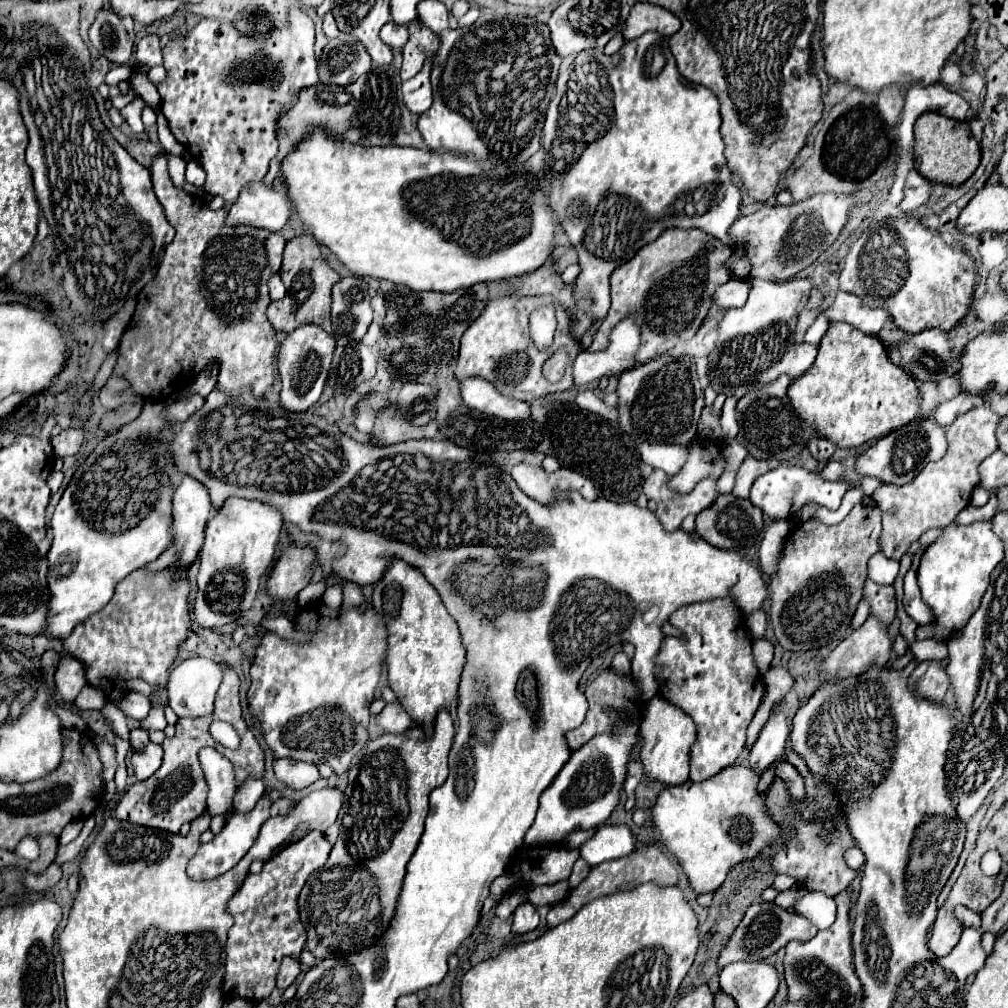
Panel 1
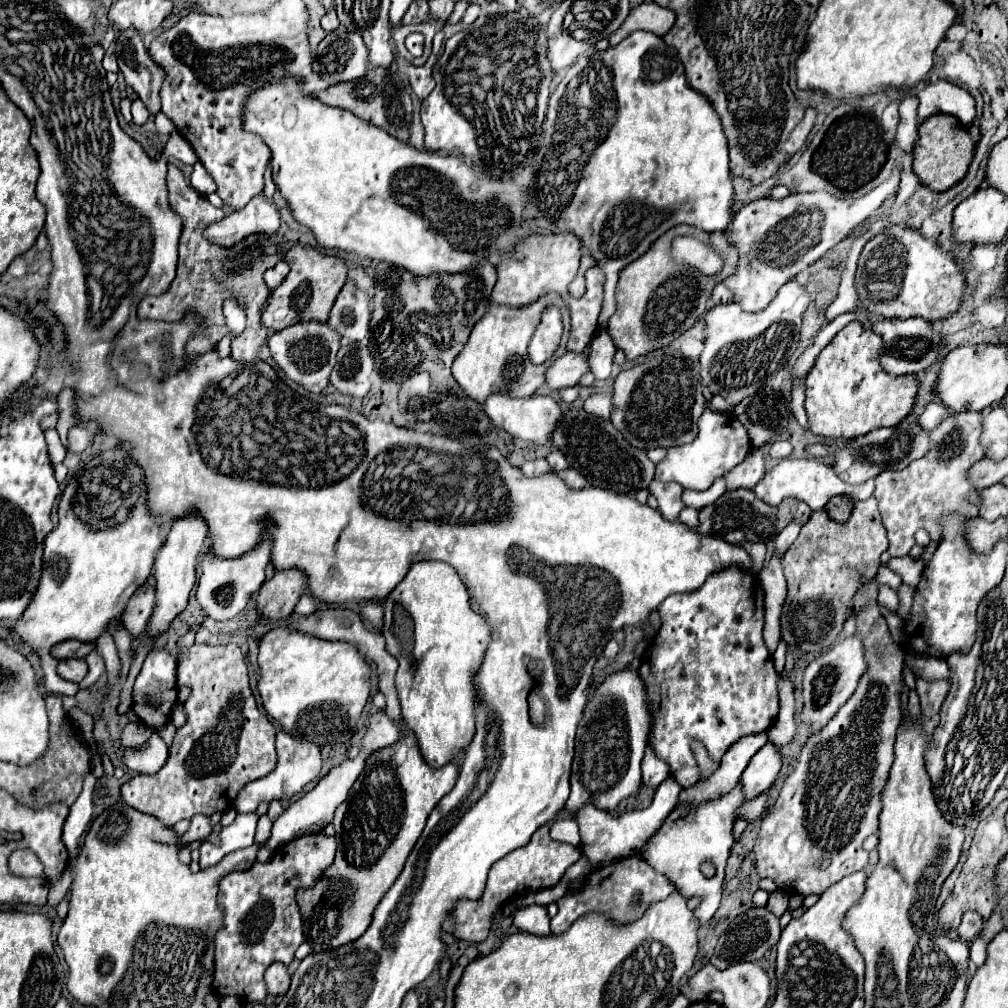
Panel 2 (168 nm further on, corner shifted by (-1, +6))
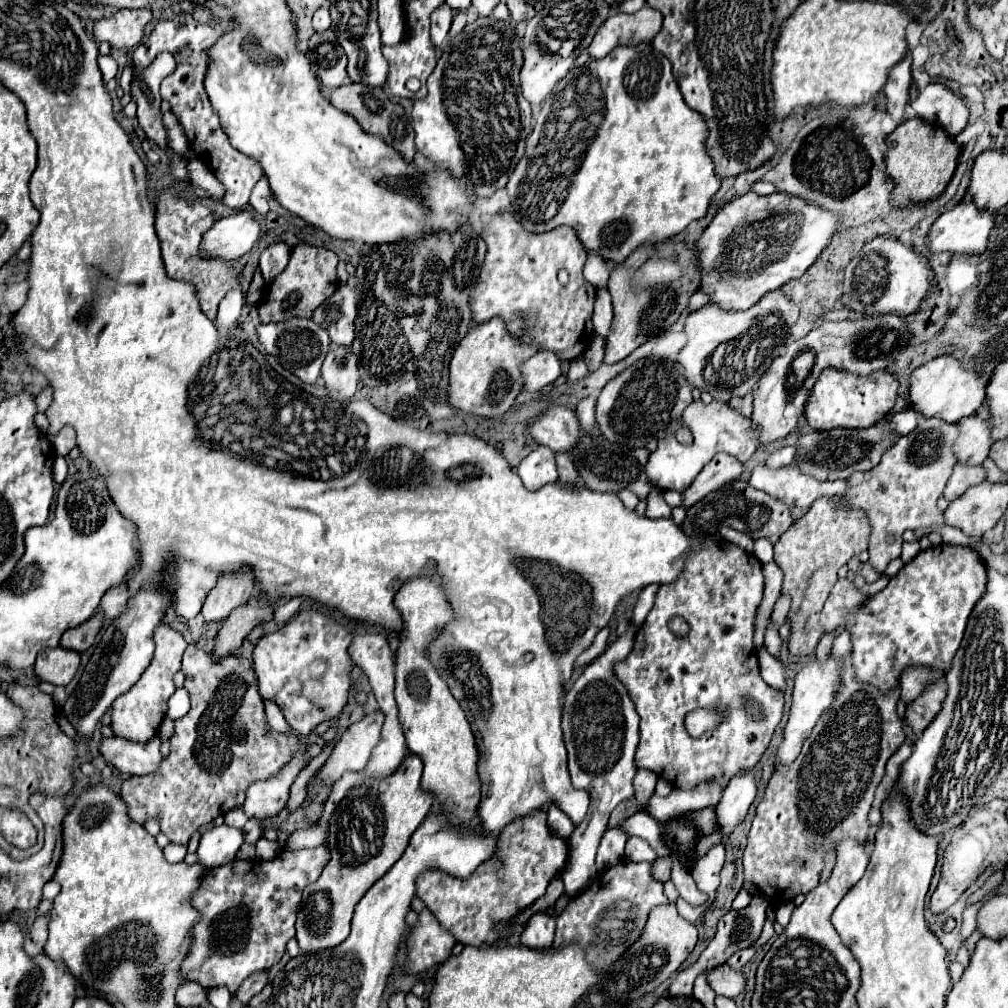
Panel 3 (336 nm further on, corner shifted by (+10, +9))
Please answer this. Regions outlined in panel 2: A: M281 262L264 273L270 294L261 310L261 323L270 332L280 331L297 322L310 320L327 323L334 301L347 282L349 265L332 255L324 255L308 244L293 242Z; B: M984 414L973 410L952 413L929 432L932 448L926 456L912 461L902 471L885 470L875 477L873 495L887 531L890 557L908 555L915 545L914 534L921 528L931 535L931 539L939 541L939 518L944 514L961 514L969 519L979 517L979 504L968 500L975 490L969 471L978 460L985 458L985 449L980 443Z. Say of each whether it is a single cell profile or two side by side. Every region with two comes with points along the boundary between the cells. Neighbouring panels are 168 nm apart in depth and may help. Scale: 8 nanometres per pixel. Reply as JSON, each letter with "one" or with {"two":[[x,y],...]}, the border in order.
{"A":{"two":[[282,259],[289,266],[289,271],[285,278],[271,291]]},"B":"one"}

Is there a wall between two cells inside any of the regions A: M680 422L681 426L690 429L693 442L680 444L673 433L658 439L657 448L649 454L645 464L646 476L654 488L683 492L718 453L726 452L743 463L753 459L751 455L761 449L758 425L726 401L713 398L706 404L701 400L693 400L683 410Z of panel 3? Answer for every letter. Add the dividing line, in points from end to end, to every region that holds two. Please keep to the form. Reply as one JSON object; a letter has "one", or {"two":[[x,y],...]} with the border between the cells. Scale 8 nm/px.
{"A":"one"}

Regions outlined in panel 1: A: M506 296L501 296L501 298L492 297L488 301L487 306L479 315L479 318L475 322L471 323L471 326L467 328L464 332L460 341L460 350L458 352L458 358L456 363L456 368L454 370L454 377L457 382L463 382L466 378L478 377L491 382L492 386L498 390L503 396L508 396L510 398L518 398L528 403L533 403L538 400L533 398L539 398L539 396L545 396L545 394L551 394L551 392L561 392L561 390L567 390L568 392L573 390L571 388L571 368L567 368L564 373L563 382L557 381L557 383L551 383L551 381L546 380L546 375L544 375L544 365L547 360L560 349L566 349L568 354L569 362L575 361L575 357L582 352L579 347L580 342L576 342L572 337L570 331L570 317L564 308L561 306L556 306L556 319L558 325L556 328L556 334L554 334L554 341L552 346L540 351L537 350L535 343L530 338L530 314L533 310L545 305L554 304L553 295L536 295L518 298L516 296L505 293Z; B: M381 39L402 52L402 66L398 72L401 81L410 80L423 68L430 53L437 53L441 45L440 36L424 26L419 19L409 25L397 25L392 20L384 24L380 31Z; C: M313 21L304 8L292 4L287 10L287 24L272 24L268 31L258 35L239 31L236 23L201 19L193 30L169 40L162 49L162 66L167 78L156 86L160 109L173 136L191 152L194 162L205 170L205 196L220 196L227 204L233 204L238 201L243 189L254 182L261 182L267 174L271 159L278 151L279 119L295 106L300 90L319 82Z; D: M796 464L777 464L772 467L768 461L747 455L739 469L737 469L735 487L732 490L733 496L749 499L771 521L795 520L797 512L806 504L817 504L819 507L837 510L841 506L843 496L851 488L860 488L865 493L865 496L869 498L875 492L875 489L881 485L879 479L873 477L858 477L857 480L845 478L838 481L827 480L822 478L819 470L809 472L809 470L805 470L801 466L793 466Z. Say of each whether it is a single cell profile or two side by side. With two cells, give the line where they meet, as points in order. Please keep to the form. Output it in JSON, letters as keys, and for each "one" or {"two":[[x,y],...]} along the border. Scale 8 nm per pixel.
{"A":"one","B":{"two":[[408,25],[408,37],[400,49]]},"C":"one","D":{"two":[[772,467],[762,473],[750,485],[749,498]]}}

